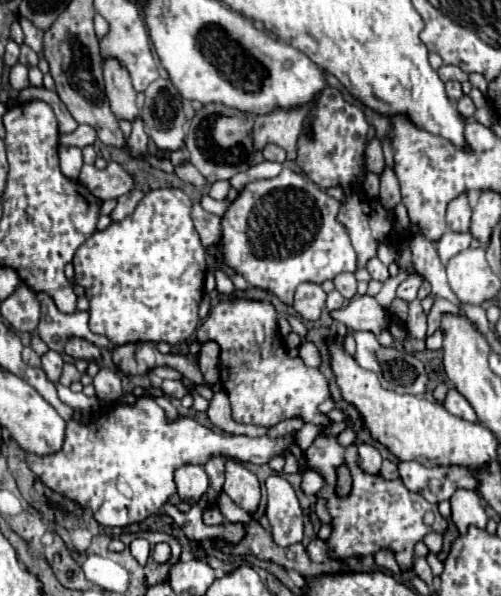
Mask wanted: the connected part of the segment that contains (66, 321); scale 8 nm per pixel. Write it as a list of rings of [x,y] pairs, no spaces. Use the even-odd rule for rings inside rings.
[[[40,293],[40,323],[36,327],[38,337],[52,349],[60,353],[60,345],[64,345],[70,337],[82,337],[98,347],[108,347],[108,339],[102,335],[94,335],[88,329],[88,313],[76,311],[72,315],[60,313],[52,303],[52,297]]]

